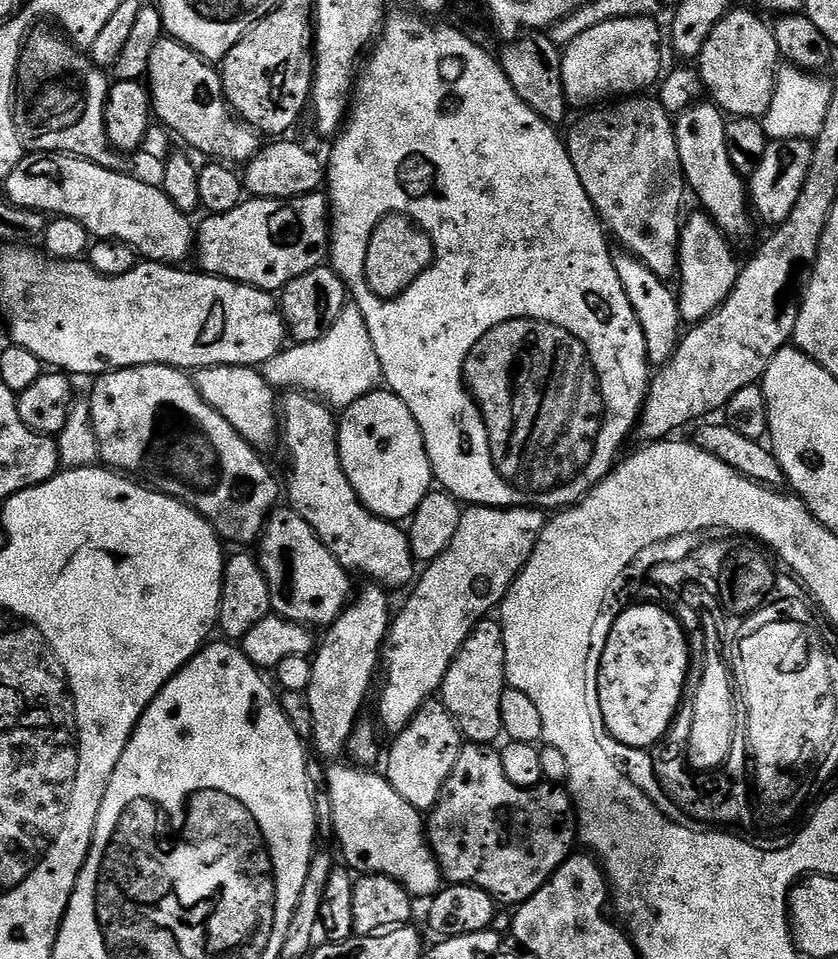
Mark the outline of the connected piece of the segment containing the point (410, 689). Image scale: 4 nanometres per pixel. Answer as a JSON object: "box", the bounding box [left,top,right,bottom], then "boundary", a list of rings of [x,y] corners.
{"box":[376,504,546,734],"boundary":[[[478,504],[461,511],[458,531],[450,546],[446,546],[444,553],[425,567],[428,568],[425,572],[423,569],[419,573],[411,589],[412,597],[405,602],[400,613],[395,613],[389,627],[386,647],[382,652],[384,685],[380,688],[380,701],[376,704],[376,716],[380,719],[381,729],[384,727],[389,734],[400,732],[408,725],[410,718],[418,714],[421,706],[439,693],[440,684],[446,678],[446,670],[450,670],[450,662],[454,662],[458,650],[466,642],[476,623],[485,619],[491,613],[488,612],[491,608],[492,611],[499,609],[509,586],[526,566],[530,554],[534,554],[534,546],[545,523],[546,516],[541,509],[527,506],[487,508]]]}

